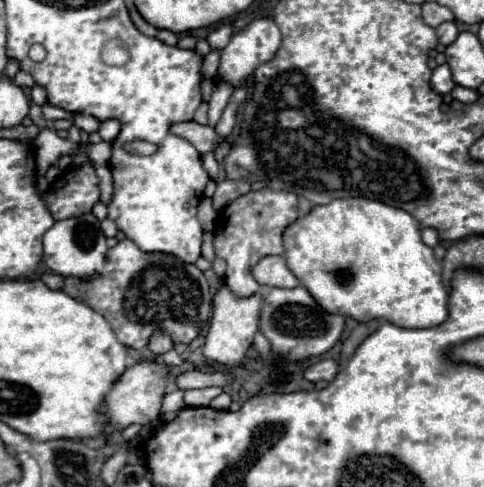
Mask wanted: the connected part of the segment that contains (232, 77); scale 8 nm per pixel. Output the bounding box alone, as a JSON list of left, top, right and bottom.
[217,18,281,88]

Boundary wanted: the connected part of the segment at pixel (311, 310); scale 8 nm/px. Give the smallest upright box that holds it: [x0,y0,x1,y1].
[259,286,345,362]

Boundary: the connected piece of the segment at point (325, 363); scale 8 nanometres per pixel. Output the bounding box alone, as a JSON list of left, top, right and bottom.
[305,358,339,382]

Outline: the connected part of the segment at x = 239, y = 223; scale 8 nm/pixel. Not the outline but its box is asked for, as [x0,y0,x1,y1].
[215,190,299,296]

